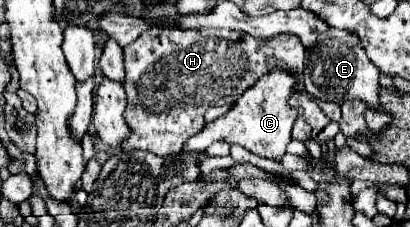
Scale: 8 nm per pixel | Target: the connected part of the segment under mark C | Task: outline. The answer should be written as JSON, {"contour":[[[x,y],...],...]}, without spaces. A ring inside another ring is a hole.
{"contour":[[[274,68],[264,74],[254,86],[242,92],[228,114],[204,124],[204,128],[184,142],[184,152],[204,152],[212,142],[224,140],[230,144],[240,144],[246,150],[264,158],[282,158],[286,146],[290,144],[290,132],[296,120],[296,108],[288,104],[294,94],[296,76],[284,68]]]}

